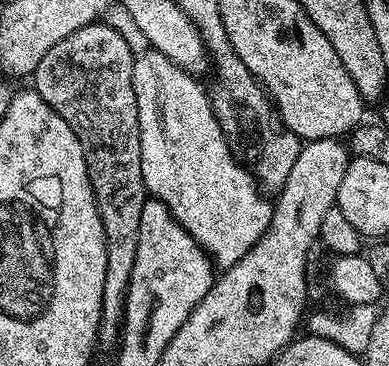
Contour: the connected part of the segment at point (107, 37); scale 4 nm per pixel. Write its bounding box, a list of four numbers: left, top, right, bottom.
[32,21,147,347]

